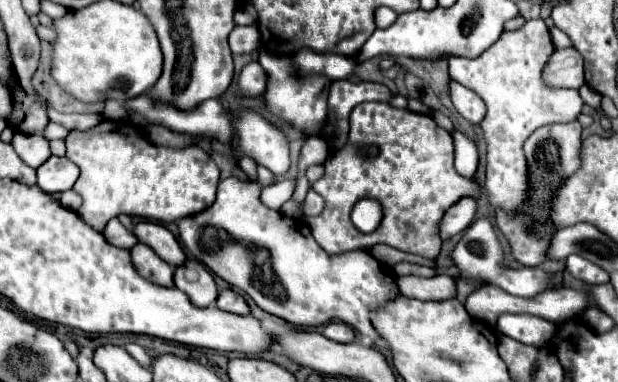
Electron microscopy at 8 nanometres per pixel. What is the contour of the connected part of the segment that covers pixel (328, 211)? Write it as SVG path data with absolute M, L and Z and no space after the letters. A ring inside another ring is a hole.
M367 102L353 108L349 142L341 150L329 154L323 166L325 174L317 182L313 182L311 188L325 198L327 206L319 216L307 218L307 222L311 222L311 234L317 240L317 244L329 254L357 250L373 244L387 244L403 252L419 254L425 258L437 258L441 250L437 222L441 220L445 210L465 196L475 198L481 194L481 188L473 178L463 178L461 174L457 174L453 166L453 138L445 128L441 128L429 114L415 114L409 110L393 108L385 102ZM361 146L377 146L379 152L377 156L367 156L367 152L363 152ZM363 198L375 198L383 206L383 220L379 228L371 234L359 232L351 222L351 208L355 202Z

